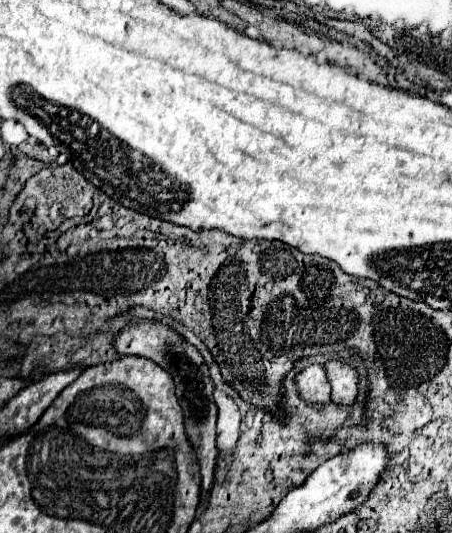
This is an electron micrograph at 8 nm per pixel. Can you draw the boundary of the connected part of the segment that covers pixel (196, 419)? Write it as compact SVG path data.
M131 321L127 323L121 333L113 337L113 347L121 355L139 355L145 359L155 361L161 369L165 369L177 387L177 399L183 407L185 415L185 433L187 439L197 455L199 469L201 469L201 503L207 501L209 491L213 487L213 471L217 461L217 447L215 447L215 421L217 421L217 405L213 401L213 381L209 377L207 365L203 365L201 353L189 345L175 329L161 321Z

